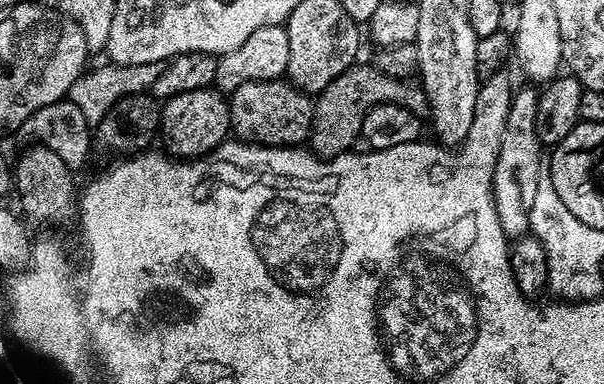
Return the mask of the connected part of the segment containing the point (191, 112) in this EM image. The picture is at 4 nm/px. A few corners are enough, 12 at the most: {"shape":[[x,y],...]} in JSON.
{"shape":[[214,87],[166,98],[161,137],[194,159],[228,140],[231,106]]}

